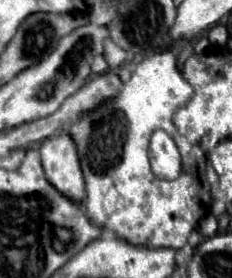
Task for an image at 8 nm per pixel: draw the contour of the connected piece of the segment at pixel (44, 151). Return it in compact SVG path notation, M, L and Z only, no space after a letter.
M68 134L48 138L40 144L40 158L46 180L68 200L84 202L84 176L80 174L80 162L76 158L76 146Z

